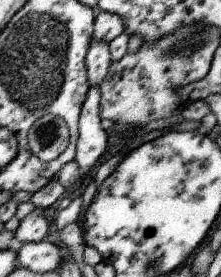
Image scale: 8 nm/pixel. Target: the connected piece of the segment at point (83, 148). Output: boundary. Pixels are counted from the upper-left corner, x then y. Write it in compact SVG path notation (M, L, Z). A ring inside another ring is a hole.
M90 87L88 89L86 100L81 108L79 116L79 137L77 140L77 147L75 150L75 161L81 170L79 180L68 188L72 192L72 188L78 184L84 184L86 174L98 158L102 156L106 150L108 130L102 128L101 114L99 109L101 92L99 87Z

